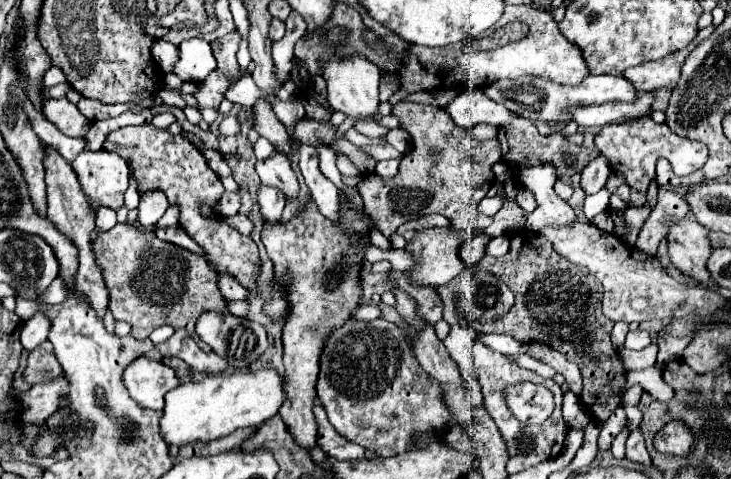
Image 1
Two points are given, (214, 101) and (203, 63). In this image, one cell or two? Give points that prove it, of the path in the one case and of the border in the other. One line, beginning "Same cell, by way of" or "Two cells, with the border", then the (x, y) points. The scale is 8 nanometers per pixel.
Two cells, with the border (199, 84), (216, 68)

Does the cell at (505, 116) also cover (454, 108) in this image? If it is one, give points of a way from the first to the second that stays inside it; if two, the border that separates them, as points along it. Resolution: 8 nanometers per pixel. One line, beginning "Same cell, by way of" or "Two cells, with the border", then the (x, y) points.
Same cell, by way of (499, 116), (472, 107)

